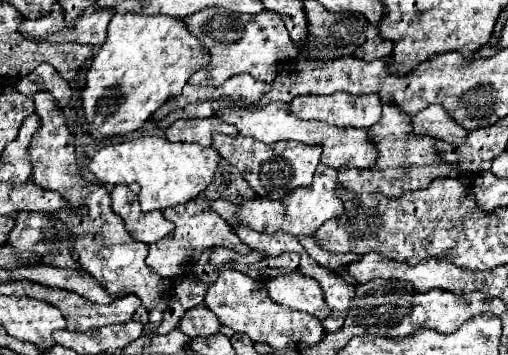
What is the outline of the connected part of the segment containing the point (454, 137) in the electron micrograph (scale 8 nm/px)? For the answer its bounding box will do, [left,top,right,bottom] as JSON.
[411,105,467,145]

